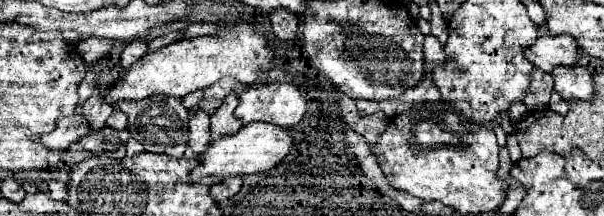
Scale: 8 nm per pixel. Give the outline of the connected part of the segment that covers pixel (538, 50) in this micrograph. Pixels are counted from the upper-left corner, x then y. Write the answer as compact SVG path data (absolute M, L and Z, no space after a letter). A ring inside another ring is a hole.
M541 34L525 54L537 68L551 72L555 66L575 66L581 52L575 48L575 40L571 40L571 36Z

